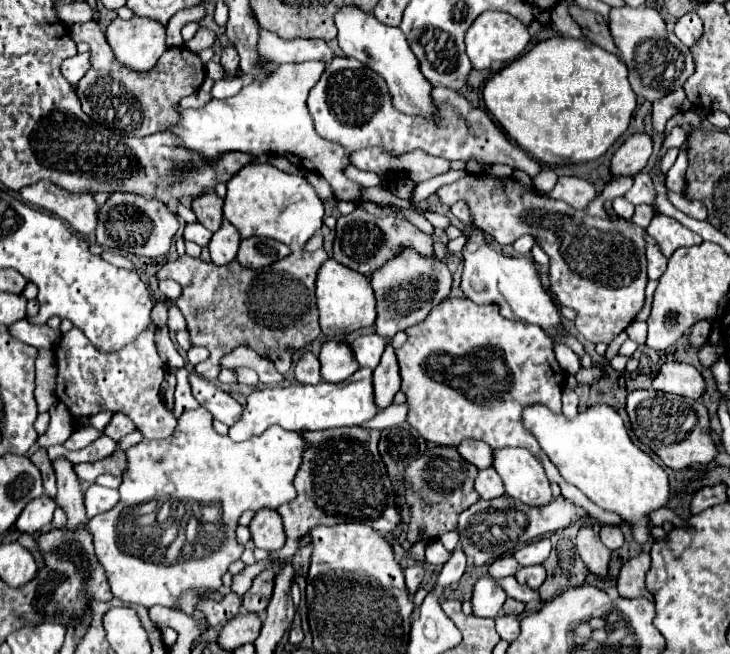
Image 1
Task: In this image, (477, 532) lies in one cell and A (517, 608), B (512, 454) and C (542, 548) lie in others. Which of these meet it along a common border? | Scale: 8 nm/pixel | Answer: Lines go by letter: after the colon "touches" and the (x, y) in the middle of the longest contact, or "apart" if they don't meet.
A: apart
B: touches (527, 503)
C: touches (529, 543)

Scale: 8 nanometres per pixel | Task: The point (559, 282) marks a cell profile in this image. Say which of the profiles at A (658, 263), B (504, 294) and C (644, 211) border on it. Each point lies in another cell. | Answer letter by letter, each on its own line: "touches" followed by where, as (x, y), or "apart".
A: touches (645, 256)
B: touches (471, 214)
C: touches (636, 224)

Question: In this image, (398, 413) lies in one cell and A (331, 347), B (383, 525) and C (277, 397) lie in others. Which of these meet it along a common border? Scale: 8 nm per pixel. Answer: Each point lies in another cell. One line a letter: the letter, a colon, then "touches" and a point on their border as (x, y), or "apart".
A: apart
B: touches (369, 429)
C: touches (370, 419)

